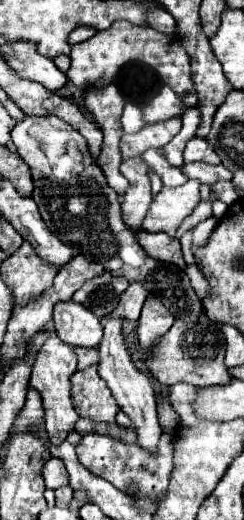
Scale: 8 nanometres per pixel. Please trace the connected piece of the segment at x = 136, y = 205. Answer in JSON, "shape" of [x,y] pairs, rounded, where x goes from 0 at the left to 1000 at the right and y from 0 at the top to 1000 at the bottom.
{"shape":[[[553,300],[537,308],[496,312],[496,331],[529,346],[529,365],[496,388],[504,423],[537,442],[570,442],[578,427],[611,404],[611,392],[627,385],[602,323],[586,323],[586,308],[570,308]]]}

